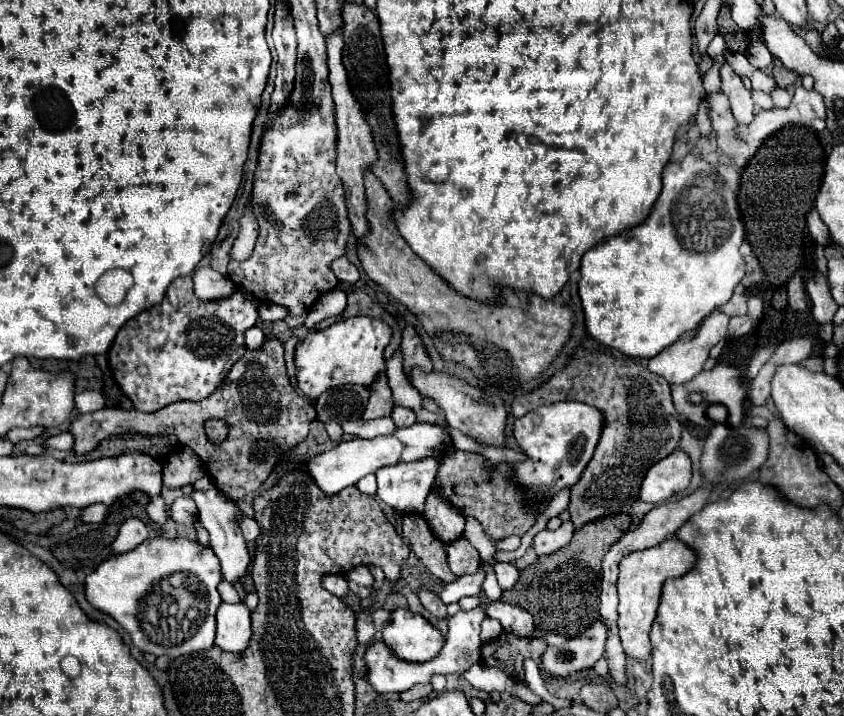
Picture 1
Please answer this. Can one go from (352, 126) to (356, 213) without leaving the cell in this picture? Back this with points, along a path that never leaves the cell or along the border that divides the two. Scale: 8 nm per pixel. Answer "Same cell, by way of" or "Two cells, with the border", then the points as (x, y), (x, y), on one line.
Same cell, by way of (355, 170)

